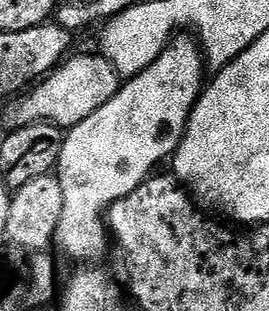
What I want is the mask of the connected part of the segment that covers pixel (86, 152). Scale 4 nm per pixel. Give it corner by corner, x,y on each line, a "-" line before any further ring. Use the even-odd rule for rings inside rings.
176,37
168,48
142,73
131,76
119,91
90,117
78,125
67,128
60,144
58,178
62,185
62,221
56,230
55,242
76,263
96,263
110,247
110,235
106,230
106,209
122,197
134,193
157,170
160,162
176,151
184,136
184,127
206,83
206,59
195,38

